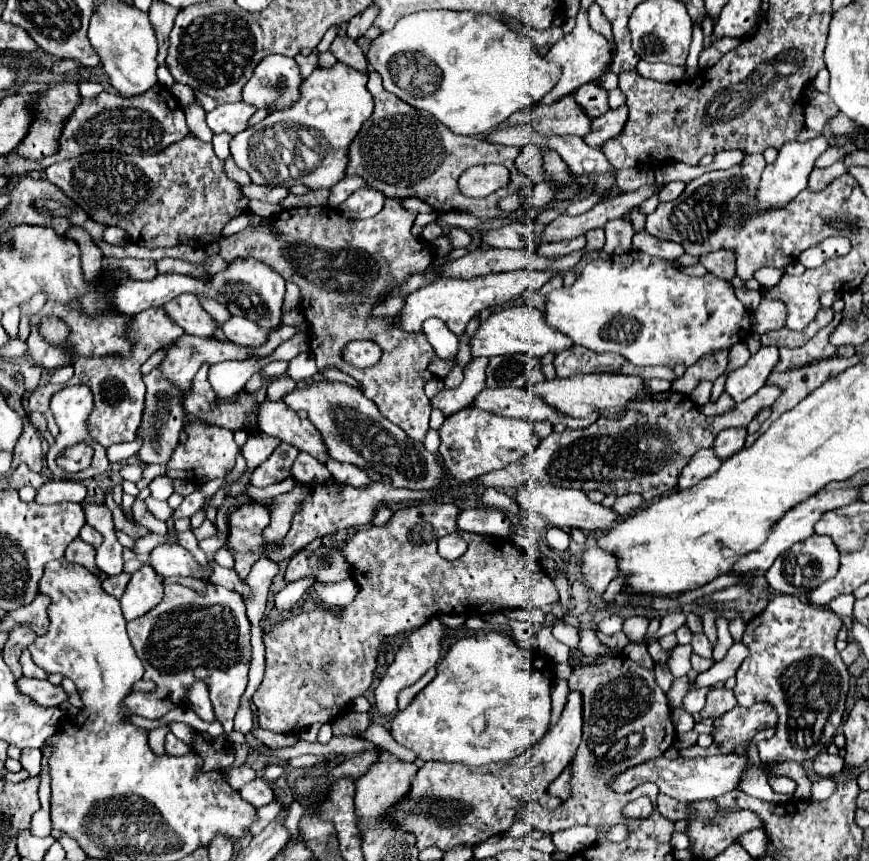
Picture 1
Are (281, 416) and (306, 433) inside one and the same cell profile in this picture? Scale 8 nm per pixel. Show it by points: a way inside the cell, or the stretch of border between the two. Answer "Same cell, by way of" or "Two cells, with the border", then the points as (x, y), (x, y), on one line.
Same cell, by way of (293, 425)

